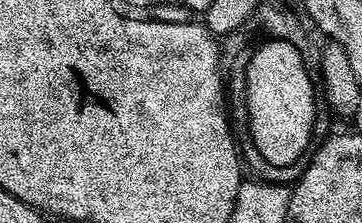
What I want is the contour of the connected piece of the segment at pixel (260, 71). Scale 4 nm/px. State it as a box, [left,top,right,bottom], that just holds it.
[247,39,317,165]

